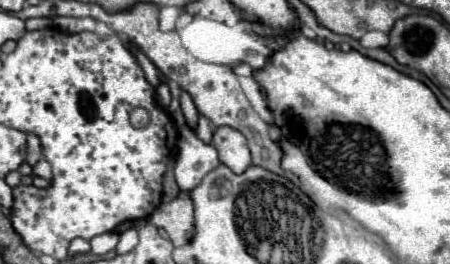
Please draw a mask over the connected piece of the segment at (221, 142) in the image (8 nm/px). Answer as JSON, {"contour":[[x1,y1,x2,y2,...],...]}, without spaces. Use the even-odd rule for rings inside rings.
{"contour":[[218,127,214,131,212,145,218,151,220,161,230,167,234,173,244,173,248,169,250,161,250,149,244,139,244,135,232,127]]}

